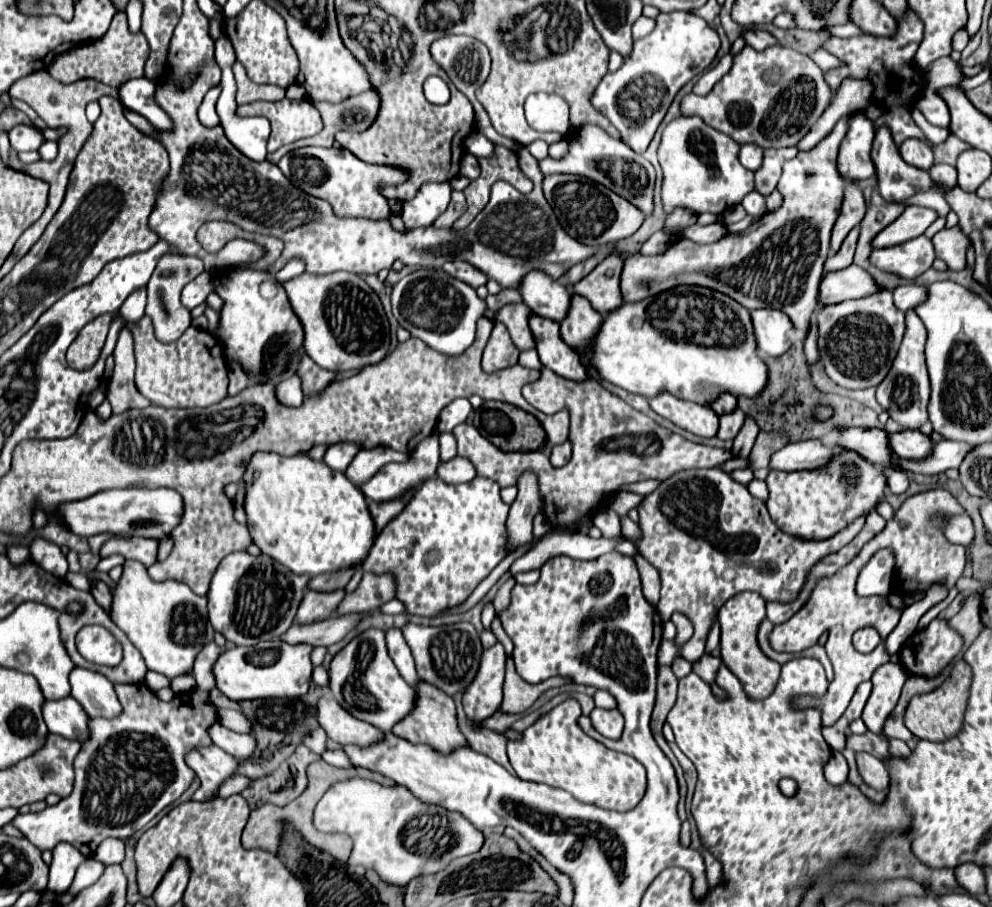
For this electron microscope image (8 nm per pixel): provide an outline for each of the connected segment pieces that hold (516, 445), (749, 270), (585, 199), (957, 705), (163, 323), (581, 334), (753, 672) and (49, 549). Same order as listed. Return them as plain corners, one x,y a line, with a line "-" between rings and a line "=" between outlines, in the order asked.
483,401
483,405
473,411
473,425
501,451
535,451
545,443
545,431
539,421
523,409
503,401
=
849,117
841,119
841,123
837,123
837,127
817,147
813,147
807,153
799,153
795,159
785,163
781,181
777,185
777,189
783,195
781,209
765,213
749,229
745,229
741,233
733,233
733,235
729,233
711,245
697,245
689,239
677,239
673,245
669,245
669,249
665,253
629,255
625,259
623,273
621,273
623,303
643,301
649,295
657,295
659,291
669,291
679,285
699,285
699,287
709,287
711,291
721,291
723,295
729,295
731,299
735,299
737,303
741,303
747,309
763,309
763,307
779,309
791,319
791,323
799,331
799,335
805,337
807,329
809,329
811,313
817,307
817,287
823,277
825,259
829,257
831,229
835,225
835,219
839,215
841,201
843,201
845,181
839,175
835,163
837,163
839,143
843,141
847,127
849,127
=
549,175
543,179
543,193
545,193
545,199
549,201
549,205
553,207
561,227
573,239
577,239
579,243
591,245
591,247
615,243
619,239
633,235
645,219
645,215
635,205
631,205
617,193
609,191
607,187
603,187
591,179
585,179
585,177
=
963,659
955,661
951,675
941,683
941,687
933,689
933,693
923,693
909,701
905,711
905,727
909,727
909,731
915,737
927,741
945,741
957,735
963,725
963,713
969,699
969,683
971,683
969,665
=
165,255
157,263
155,273
151,275
151,279
147,283
147,307
145,307
145,315
149,315
153,319
154,333
157,340
163,343
177,341
187,331
187,327
191,325
191,315
181,305
179,295
181,295
181,289
185,287
185,283
193,281
201,271
203,271
203,261
197,259
197,257
=
573,293
571,305
569,305
569,315
559,323
561,339
569,347
575,347
577,351
585,351
587,349
585,343
591,343
601,321
603,321
603,317
591,307
591,303
585,297
=
753,591
737,593
735,597
731,597
725,603
725,607
721,607
718,619
721,623
719,649
723,663
731,669
731,673
735,673
739,677
739,681
743,683
743,687
751,699
765,699
773,691
773,687
779,679
779,669
781,669
779,663
767,659
761,653
761,649
757,647
757,639
755,639
759,619
765,619
765,599
761,599
761,595
757,595
=
36,538
30,548
31,558
45,571
64,578
69,571
66,555
60,547
43,538

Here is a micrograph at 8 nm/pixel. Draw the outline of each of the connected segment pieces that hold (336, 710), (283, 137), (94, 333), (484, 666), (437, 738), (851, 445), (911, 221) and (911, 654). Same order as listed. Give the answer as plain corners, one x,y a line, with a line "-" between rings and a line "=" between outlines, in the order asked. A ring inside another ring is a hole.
321,697
317,701
317,721
321,729
327,733
327,737
337,741
339,745
353,743
365,747
383,737
383,733
377,731
377,727
355,719
345,709
341,709
339,703
331,697
=
289,99
277,103
255,101
249,105
241,105
237,109
237,115
239,117
261,115
271,121
271,137
267,145
269,153
321,131
321,127
318,127
318,119
321,119
321,116
307,100
303,100
302,103
=
105,313
97,319
93,319
79,337
71,343
66,352
67,363
77,370
84,370
92,367
97,361
109,331
111,321
115,319
115,313
=
501,643
485,649
481,655
481,667
463,691
463,709
475,727
487,717
491,717
503,697
503,679
505,679
505,651
=
421,681
421,687
417,689
417,707
405,717
401,719
401,723
397,723
397,727
393,727
393,733
409,739
411,743
423,743
429,745
441,753
451,753
457,747
467,745
467,739
463,737
459,725
457,725
457,715
455,715
455,703
449,695
445,695
441,689
=
839,427
837,445
845,451
857,451
869,463
885,467
891,471
891,449
887,447
889,433
883,429
865,429
865,427
=
905,207
901,217
893,221
889,227
885,227
875,239
873,247
893,247
899,243
905,243
913,237
919,237
925,233
925,229
937,219
939,215
933,209
925,207
=
933,619
927,629
923,629
919,633
915,633
913,637
909,637
909,641
905,643
903,651
899,653
901,665
913,675
925,675
925,677
937,675
959,653
961,645
963,645
961,637
947,625
947,621

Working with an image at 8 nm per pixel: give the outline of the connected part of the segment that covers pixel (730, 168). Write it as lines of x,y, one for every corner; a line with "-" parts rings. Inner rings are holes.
699,117
673,119
663,131
657,151
659,165
663,169
661,201
665,215
673,213
673,209
677,207
689,209
695,215
721,215
723,211
739,205
743,197
753,191
753,171
745,169
739,163
737,153
739,143
733,143
729,135
715,131

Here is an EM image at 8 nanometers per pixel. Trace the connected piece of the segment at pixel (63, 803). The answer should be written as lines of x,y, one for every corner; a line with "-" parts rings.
213,641
209,647
203,647
194,662
194,678
196,689
191,693
175,695
171,703
161,701
149,687
143,683
139,685
125,685
115,683
115,691
119,697
119,703
123,707
121,715
117,719
91,719
89,721
89,739
83,743
79,755
75,757
75,787
73,793
65,799
61,799
57,805
47,807
39,813
27,813
17,815
13,819
13,825
41,851
53,851
57,843
71,843
75,849
79,849
85,857
95,853
97,845
107,837
121,837
127,839
141,827
145,827
157,813
161,813
169,803
173,803
195,779
195,773
187,767
183,755
189,753
195,747
213,745
207,731
213,723
217,723
215,705
209,703
209,689
215,687
215,679
211,673
211,667
215,659
221,655
221,647

